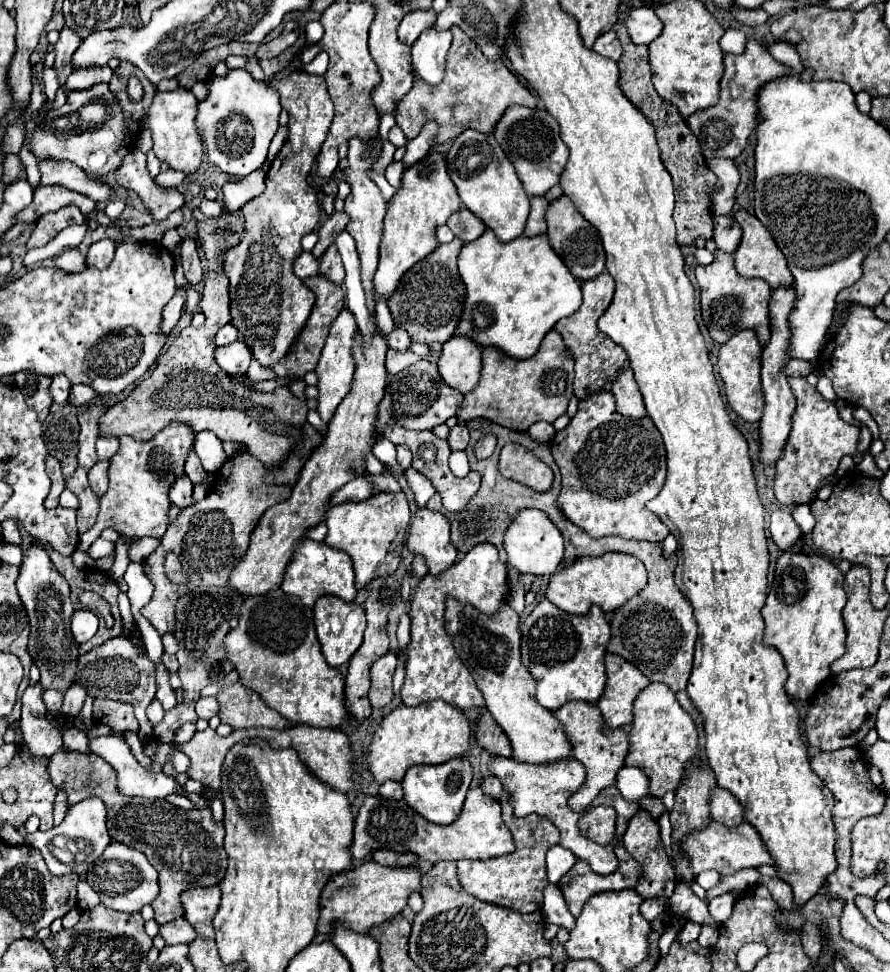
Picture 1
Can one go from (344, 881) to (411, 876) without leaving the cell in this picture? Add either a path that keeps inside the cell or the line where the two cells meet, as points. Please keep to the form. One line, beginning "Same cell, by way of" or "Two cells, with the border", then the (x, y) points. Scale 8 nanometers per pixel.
Same cell, by way of (363, 884)

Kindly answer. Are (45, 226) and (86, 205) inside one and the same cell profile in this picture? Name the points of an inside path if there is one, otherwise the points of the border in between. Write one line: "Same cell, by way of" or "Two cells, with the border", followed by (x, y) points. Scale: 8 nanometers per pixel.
Two cells, with the border (35, 223), (36, 219), (39, 219), (43, 214), (57, 212), (59, 208), (69, 204), (74, 204), (83, 214), (90, 217)

